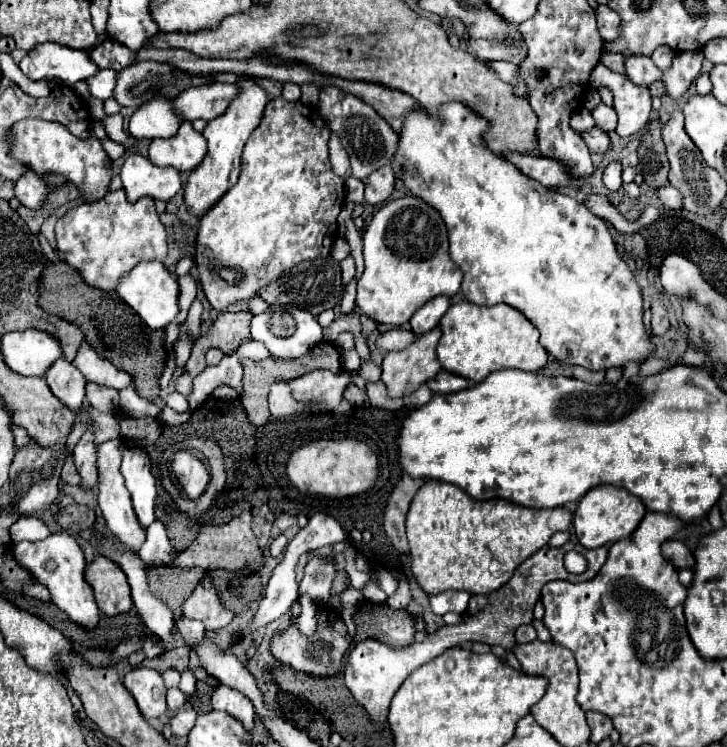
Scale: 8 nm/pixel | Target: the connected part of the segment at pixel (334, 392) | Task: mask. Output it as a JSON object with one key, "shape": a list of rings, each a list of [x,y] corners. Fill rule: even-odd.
{"shape":[[[342,369],[342,373],[330,371],[314,371],[306,373],[292,381],[292,393],[298,401],[312,401],[318,409],[332,411],[340,405],[342,393],[350,383],[350,373]]]}

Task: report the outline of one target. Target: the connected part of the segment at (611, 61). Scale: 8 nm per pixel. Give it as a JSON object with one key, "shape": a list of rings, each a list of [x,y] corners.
{"shape":[[[604,53],[604,55],[602,55],[602,63],[604,63],[610,71],[616,71],[616,73],[626,75],[626,71],[624,71],[624,57],[622,57],[622,55],[618,55],[618,53]]]}

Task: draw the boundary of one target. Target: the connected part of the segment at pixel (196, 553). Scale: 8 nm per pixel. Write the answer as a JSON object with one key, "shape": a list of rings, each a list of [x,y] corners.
{"shape":[[[242,511],[228,525],[216,525],[214,527],[214,525],[202,523],[196,539],[184,551],[180,551],[178,557],[172,563],[168,563],[168,567],[182,567],[182,569],[200,567],[204,571],[208,571],[208,569],[226,569],[226,571],[234,573],[230,577],[230,591],[232,591],[234,597],[240,597],[242,595],[240,589],[244,585],[244,579],[254,575],[256,571],[260,571],[264,567],[264,563],[266,563],[264,553],[258,547],[258,541],[256,541],[256,537],[252,533],[250,521],[252,521],[252,513]]]}

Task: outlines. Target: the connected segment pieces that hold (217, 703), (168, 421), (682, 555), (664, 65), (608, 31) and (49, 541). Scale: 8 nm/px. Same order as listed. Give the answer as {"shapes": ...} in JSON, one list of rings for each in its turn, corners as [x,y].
{"shapes":[[[[218,685],[212,693],[212,707],[218,711],[226,711],[240,719],[244,727],[250,731],[254,729],[254,707],[252,701],[240,693],[238,689],[232,689],[228,685]]],[[[164,407],[162,415],[160,415],[160,423],[162,423],[162,425],[182,425],[182,423],[186,423],[186,421],[190,419],[192,413],[194,413],[194,411],[192,411],[190,407],[188,407],[184,413],[178,413],[178,411],[170,409],[170,407]]],[[[666,541],[662,545],[662,555],[676,569],[692,569],[694,567],[694,555],[688,551],[688,547],[682,541]]],[[[658,47],[654,53],[652,53],[652,61],[660,67],[660,69],[668,69],[672,65],[672,59],[674,59],[674,51],[670,47]]],[[[598,5],[596,7],[596,19],[598,19],[600,37],[604,41],[612,41],[612,39],[618,37],[618,33],[620,33],[620,17],[618,17],[618,13],[614,13],[608,5]]],[[[52,533],[50,537],[42,541],[20,541],[14,543],[14,557],[20,561],[22,567],[26,567],[34,579],[48,587],[52,593],[52,601],[82,629],[94,631],[100,619],[100,609],[96,607],[92,587],[84,579],[84,553],[78,547],[76,539],[68,533]]]]}

